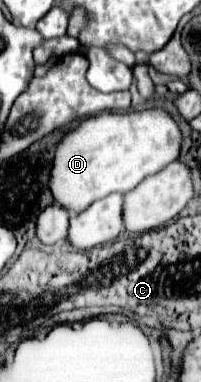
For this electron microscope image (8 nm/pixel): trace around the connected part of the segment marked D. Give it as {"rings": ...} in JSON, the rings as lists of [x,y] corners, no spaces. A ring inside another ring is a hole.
{"rings":[[[145,109],[141,113],[99,113],[67,133],[57,145],[49,191],[71,215],[85,211],[93,201],[111,193],[129,193],[145,177],[155,175],[161,167],[179,157],[181,131],[169,113],[163,109]]]}

